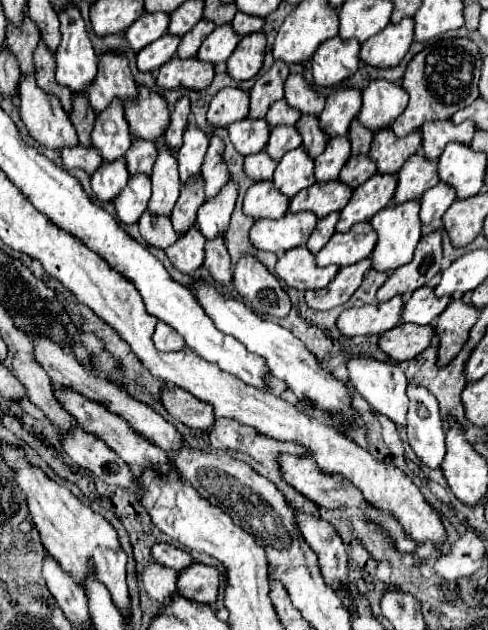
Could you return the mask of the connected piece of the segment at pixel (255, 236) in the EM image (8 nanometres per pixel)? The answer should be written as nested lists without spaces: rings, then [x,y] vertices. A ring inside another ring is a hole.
[[[286,212],[280,220],[262,218],[256,220],[250,230],[250,242],[254,248],[284,254],[290,248],[306,246],[318,218],[314,214],[290,214]]]

